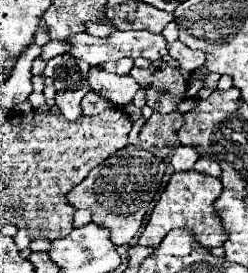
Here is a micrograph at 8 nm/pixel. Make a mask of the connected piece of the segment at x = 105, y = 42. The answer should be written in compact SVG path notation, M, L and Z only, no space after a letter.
M114 31L110 37L92 37L88 33L76 33L70 37L70 41L70 55L86 61L92 67L122 57L144 57L156 61L168 55L166 39L150 31Z

